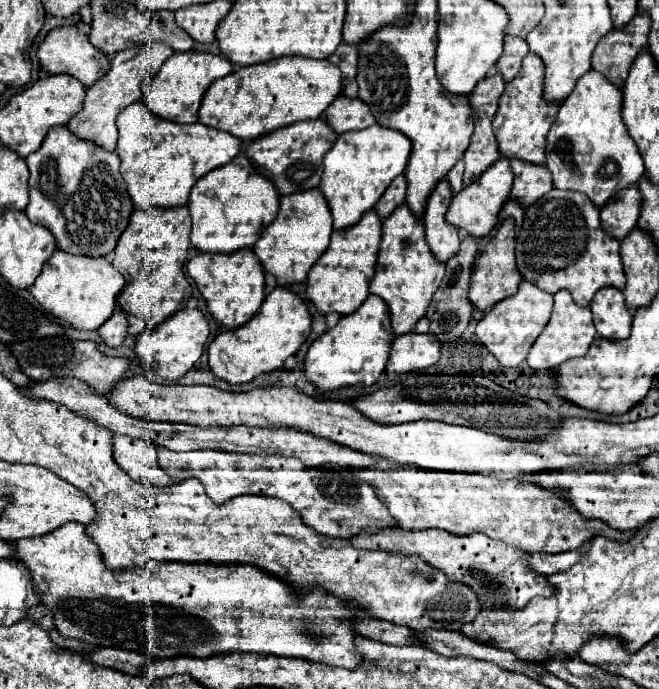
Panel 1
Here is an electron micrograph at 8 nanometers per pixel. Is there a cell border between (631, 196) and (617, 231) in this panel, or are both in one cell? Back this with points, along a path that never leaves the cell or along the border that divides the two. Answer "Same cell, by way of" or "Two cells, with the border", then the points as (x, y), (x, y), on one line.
Same cell, by way of (629, 216)

